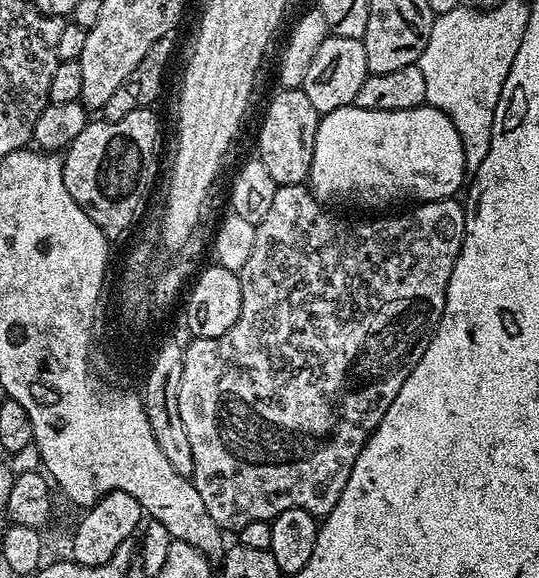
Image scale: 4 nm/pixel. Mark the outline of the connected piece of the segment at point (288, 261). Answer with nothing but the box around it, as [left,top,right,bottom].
[178,184,464,530]

